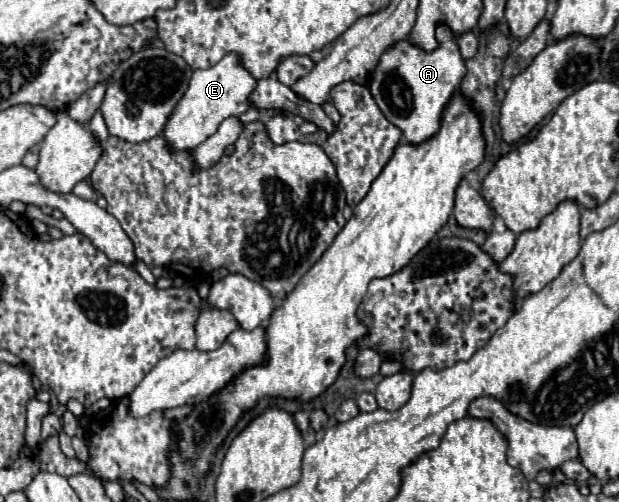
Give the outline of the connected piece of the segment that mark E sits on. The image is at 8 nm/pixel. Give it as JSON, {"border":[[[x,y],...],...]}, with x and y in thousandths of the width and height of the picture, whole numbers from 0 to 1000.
{"border":[[[365,108],[349,131],[333,139],[313,139],[307,171],[294,199],[284,207],[281,223],[275,227],[262,271],[278,303],[310,303],[317,299],[333,275],[339,275],[355,243],[362,243],[372,231],[394,227],[404,207],[401,191],[407,175],[414,171],[414,159],[388,131],[388,120],[381,108]]]}

